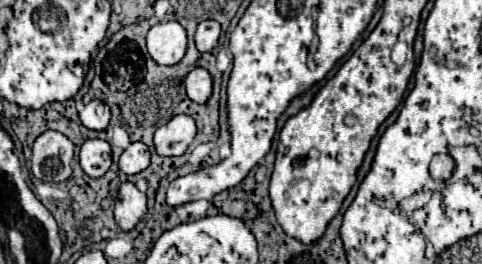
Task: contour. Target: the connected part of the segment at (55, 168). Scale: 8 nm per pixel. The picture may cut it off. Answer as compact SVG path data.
M56 130L42 132L32 146L30 170L38 180L64 182L72 176L70 160L74 156L74 144Z

